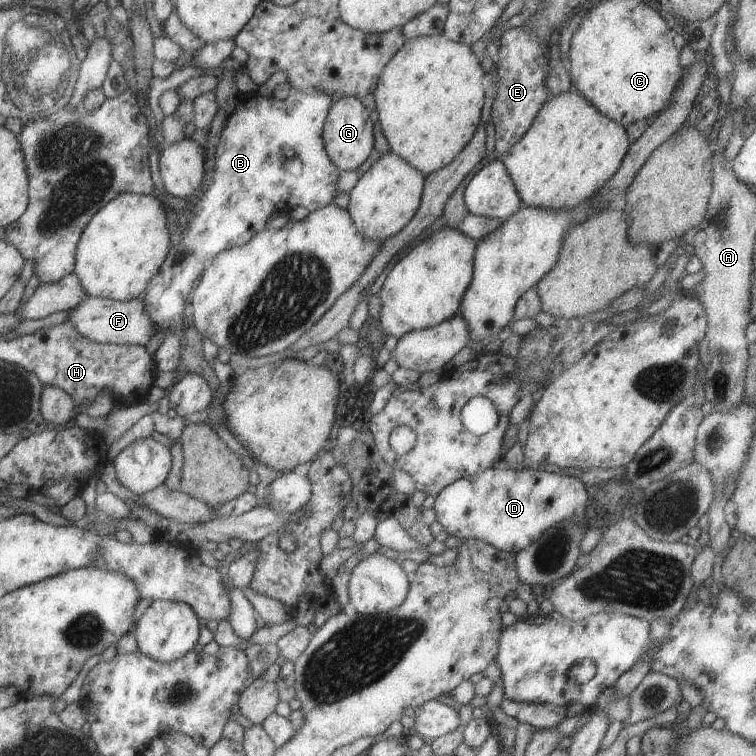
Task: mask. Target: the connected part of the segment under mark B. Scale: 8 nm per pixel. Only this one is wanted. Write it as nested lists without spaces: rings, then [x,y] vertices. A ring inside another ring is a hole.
[[[290,88],[284,100],[278,100],[270,95],[261,97],[255,92],[249,98],[237,101],[233,114],[225,121],[221,129],[217,146],[215,146],[215,164],[211,170],[211,184],[191,214],[187,217],[185,232],[177,246],[169,245],[169,252],[159,266],[157,272],[149,278],[149,284],[142,294],[143,306],[151,324],[163,332],[161,344],[154,352],[154,362],[157,371],[171,372],[179,365],[181,338],[183,338],[183,312],[188,305],[190,292],[195,278],[199,278],[209,261],[221,250],[231,246],[241,246],[251,240],[253,234],[265,228],[271,215],[288,214],[296,206],[307,208],[308,212],[323,208],[333,202],[337,192],[337,177],[339,169],[329,160],[325,152],[322,136],[323,123],[333,101],[331,96],[311,88],[307,92]]]

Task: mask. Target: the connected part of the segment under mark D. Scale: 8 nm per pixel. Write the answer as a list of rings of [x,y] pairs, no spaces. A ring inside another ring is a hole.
[[[537,465],[521,470],[486,468],[475,475],[459,478],[442,488],[434,498],[436,521],[450,536],[483,540],[497,550],[519,552],[527,544],[563,520],[585,524],[587,490],[579,477],[538,469]]]

